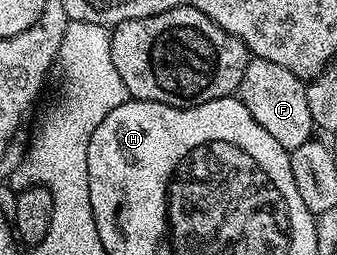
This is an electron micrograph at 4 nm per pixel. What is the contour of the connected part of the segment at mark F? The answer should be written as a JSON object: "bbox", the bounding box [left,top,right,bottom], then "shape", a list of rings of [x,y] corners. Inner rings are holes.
{"bbox":[236,58,316,151],"shape":[[[249,58],[246,72],[243,73],[236,91],[258,125],[262,125],[262,129],[285,150],[291,151],[313,138],[312,131],[314,132],[316,126],[306,100],[307,84],[291,73],[290,69],[264,58]]]}

